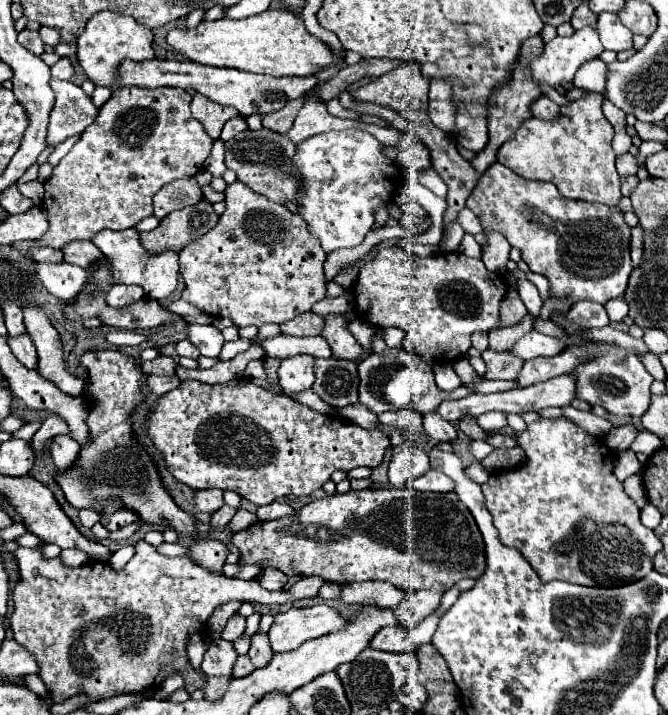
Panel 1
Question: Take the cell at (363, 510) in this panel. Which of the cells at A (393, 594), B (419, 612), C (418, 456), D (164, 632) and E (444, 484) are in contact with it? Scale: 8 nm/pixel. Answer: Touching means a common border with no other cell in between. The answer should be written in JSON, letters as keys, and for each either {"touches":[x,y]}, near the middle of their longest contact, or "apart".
{"A":{"touches":[377,580]},"B":{"touches":[428,588]},"C":{"touches":[398,487]},"D":{"touches":[314,576]},"E":{"touches":[428,491]}}

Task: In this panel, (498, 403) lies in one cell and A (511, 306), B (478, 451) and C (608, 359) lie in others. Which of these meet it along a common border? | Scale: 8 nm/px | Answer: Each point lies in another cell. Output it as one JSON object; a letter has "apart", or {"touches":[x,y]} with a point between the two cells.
{"A":"apart","B":"apart","C":{"touches":[575,383]}}

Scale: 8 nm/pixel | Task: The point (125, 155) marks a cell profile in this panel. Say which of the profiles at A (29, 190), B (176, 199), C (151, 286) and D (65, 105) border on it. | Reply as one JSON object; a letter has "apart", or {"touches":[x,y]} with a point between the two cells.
{"A":{"touches":[43,194]},"B":{"touches":[163,186]},"C":{"touches":[112,230]},"D":{"touches":[92,122]}}

